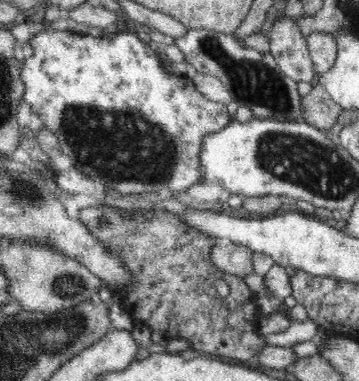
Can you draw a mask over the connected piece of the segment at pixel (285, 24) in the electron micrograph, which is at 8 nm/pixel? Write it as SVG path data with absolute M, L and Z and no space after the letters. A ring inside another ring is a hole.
M284 16L271 24L269 30L267 30L267 33L269 33L267 40L270 45L270 52L285 76L291 78L295 83L306 82L313 85L316 84L315 80L318 75L310 58L306 37L301 34L300 28L294 20L294 17Z

